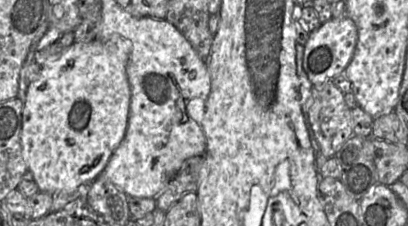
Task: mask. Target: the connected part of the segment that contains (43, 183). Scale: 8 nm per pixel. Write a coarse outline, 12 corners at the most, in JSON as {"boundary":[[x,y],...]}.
{"boundary":[[131,41],[75,42],[29,83],[39,192],[104,170],[130,107]]}

